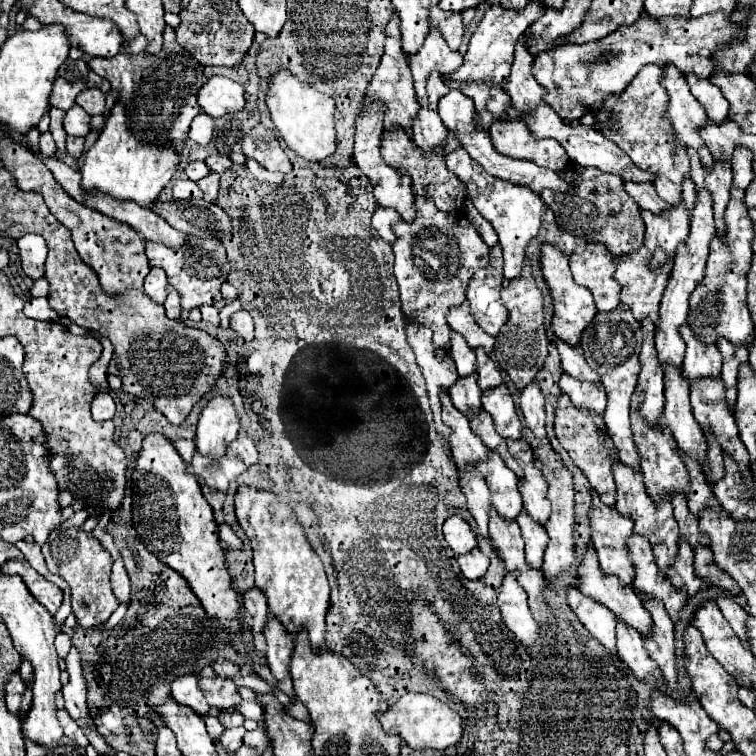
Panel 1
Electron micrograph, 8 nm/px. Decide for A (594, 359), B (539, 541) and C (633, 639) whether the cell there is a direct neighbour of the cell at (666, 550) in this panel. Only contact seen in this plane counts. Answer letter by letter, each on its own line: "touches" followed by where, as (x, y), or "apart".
A: touches (628, 465)
B: apart
C: apart

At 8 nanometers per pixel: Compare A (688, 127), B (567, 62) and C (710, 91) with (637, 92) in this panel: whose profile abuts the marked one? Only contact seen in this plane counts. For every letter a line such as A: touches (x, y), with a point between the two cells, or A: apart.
A: touches (667, 108)
B: touches (626, 85)
C: apart

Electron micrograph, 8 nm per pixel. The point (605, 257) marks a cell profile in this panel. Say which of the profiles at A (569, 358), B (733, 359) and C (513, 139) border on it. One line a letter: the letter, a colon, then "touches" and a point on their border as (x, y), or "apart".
A: apart
B: apart
C: apart

